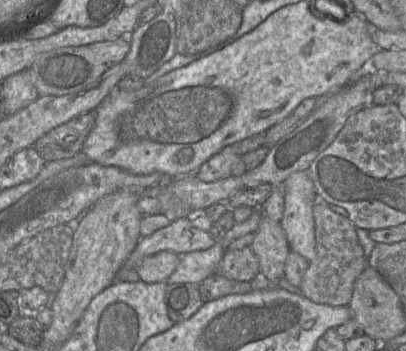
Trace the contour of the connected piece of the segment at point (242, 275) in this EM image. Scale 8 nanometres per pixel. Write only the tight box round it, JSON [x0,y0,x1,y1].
[216,246,259,281]

